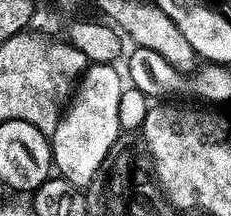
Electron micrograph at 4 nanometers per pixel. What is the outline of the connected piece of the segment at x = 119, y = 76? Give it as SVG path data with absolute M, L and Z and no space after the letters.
M90 64L75 86L71 104L62 112L61 121L51 134L56 172L72 185L88 186L107 159L107 151L111 151L115 139L123 132L119 121L123 73L117 68L116 64Z

